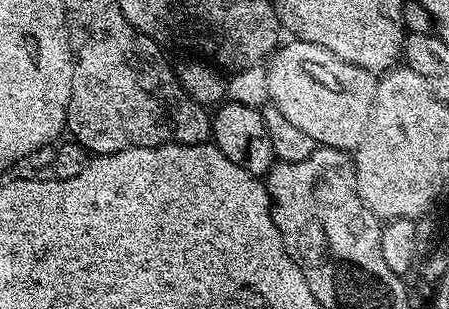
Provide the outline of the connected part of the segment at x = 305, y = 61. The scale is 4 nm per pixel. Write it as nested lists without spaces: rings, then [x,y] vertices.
[[[296,39],[290,42],[290,45],[282,44],[272,54],[273,62],[268,62],[269,101],[275,107],[279,107],[279,111],[283,111],[283,115],[287,115],[287,119],[291,119],[295,127],[307,131],[307,135],[311,135],[311,139],[318,146],[342,151],[356,150],[357,144],[369,127],[373,96],[377,90],[374,74],[339,59],[339,55],[327,51],[327,47],[319,47],[315,43]]]

